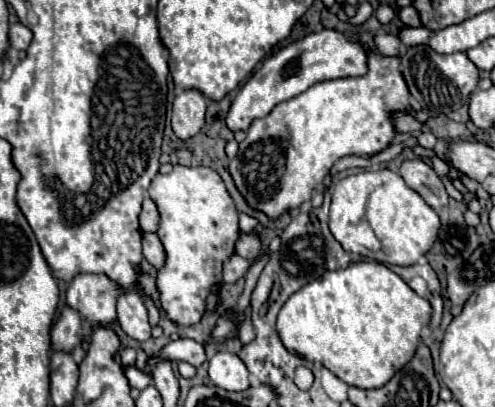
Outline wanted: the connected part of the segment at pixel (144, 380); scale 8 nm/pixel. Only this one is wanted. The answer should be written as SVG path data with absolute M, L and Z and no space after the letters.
M129 367L129 369L125 371L125 375L127 375L127 379L129 379L129 385L135 387L135 389L139 389L139 391L143 391L147 385L151 385L151 377L145 375L145 373L141 373L141 371L135 369L135 367Z

